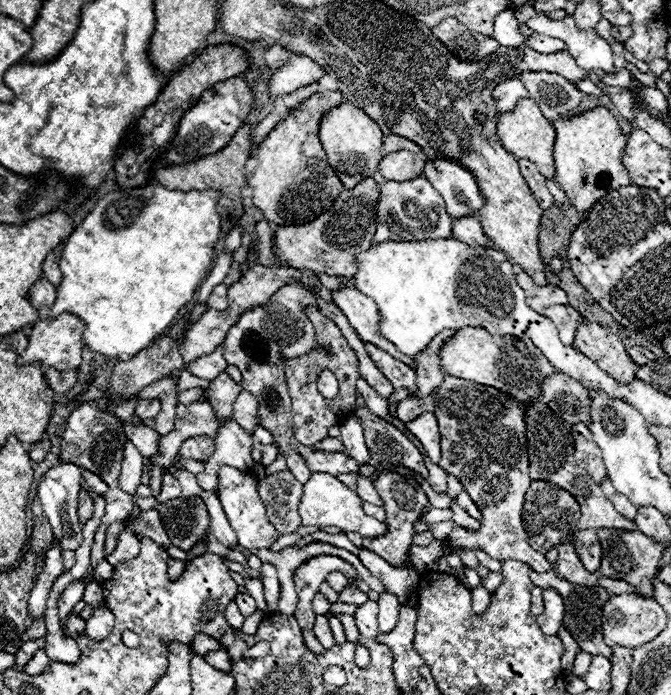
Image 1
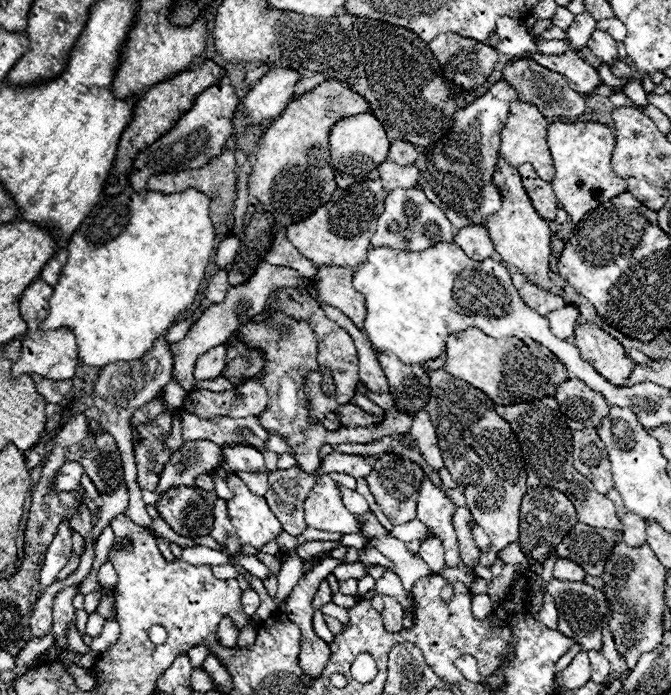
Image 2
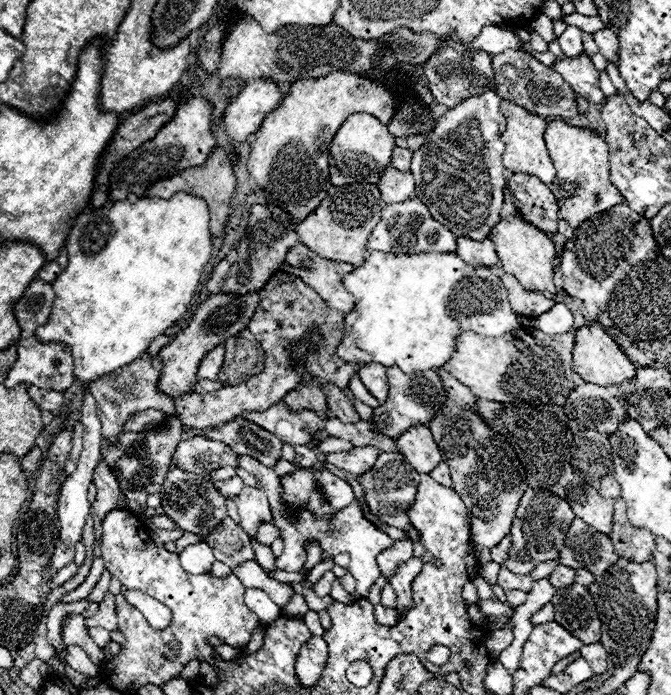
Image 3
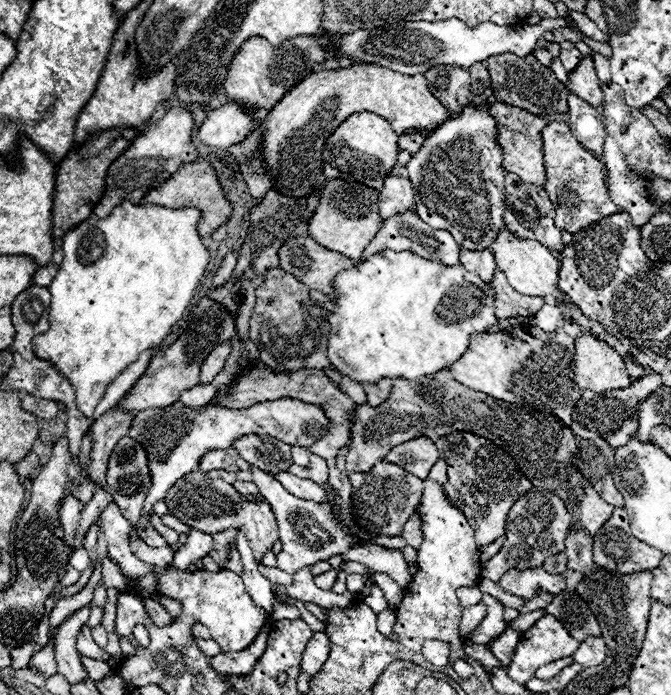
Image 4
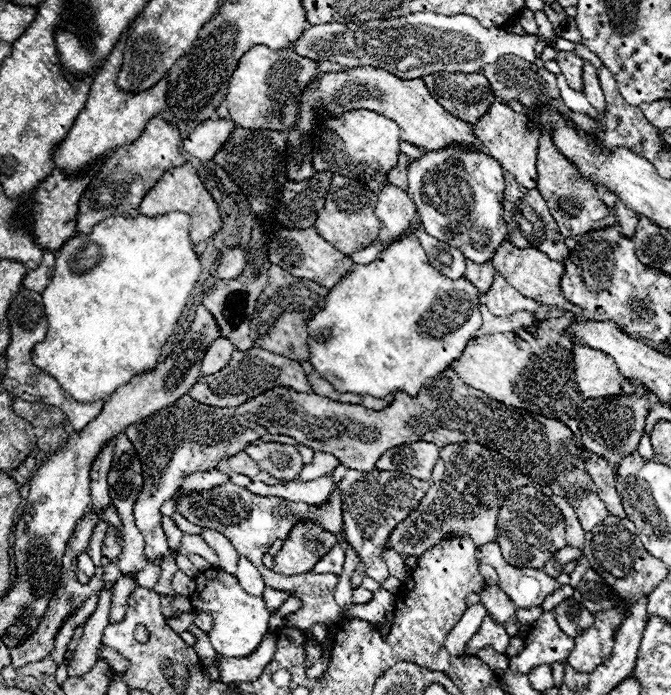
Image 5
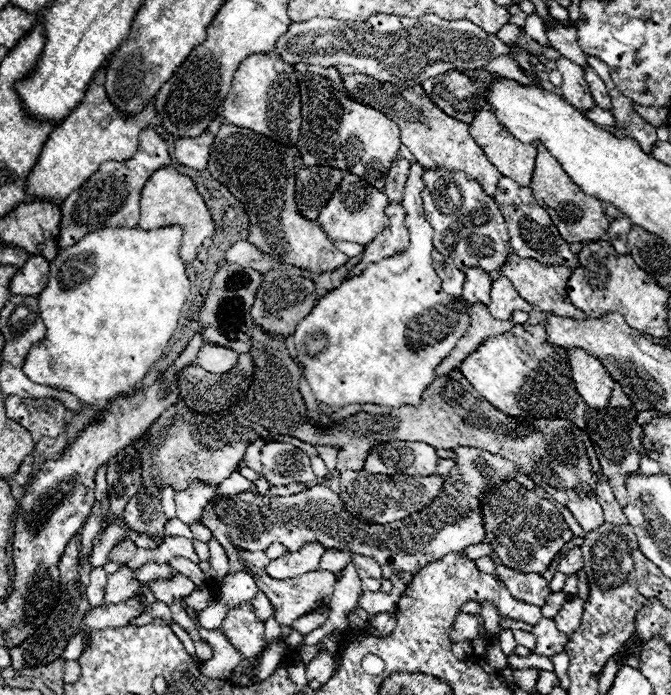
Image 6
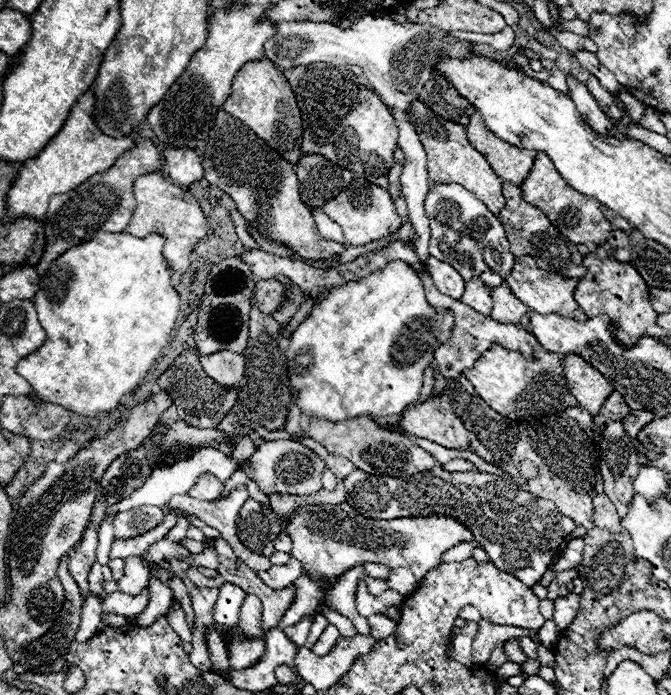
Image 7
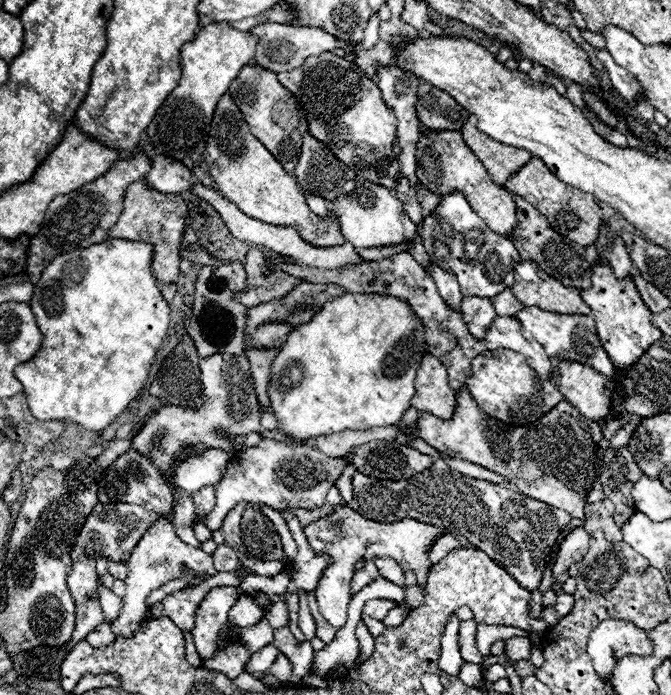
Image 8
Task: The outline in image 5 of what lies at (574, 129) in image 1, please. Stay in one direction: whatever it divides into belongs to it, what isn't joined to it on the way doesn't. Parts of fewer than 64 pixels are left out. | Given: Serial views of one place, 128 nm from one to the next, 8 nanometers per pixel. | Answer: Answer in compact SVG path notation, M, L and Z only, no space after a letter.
M550 130L542 132L540 146L538 146L536 168L538 168L538 174L540 174L540 182L538 182L536 188L546 198L546 204L550 208L554 220L558 222L562 236L574 238L574 236L580 236L584 232L590 232L590 230L596 230L596 228L602 228L602 226L612 226L612 224L618 222L616 212L600 200L594 182L584 178L576 170L576 166L554 146Z

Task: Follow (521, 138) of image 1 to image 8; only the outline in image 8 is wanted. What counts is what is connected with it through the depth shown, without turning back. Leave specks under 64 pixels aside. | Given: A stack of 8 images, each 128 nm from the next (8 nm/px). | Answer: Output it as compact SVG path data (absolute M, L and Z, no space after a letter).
M470 116L466 120L466 124L462 128L462 136L464 136L466 146L470 146L470 150L474 150L474 154L478 154L480 162L486 166L492 180L502 186L504 186L504 182L508 182L508 178L512 174L516 174L532 158L532 154L528 150L520 150L520 148L502 144L490 136L486 136L484 132L480 132L476 126L476 116Z

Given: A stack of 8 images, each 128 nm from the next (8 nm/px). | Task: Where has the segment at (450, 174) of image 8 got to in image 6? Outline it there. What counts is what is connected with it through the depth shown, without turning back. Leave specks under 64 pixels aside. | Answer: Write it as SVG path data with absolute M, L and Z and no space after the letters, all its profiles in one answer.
M350 74L342 76L342 84L346 88L346 94L362 102L366 106L372 106L386 114L390 120L394 120L400 128L400 140L410 148L414 158L424 166L450 166L454 170L462 170L470 174L470 178L478 178L482 186L486 186L486 192L490 196L496 194L498 180L502 174L490 164L482 148L476 144L476 140L470 136L470 126L466 122L460 122L456 118L450 118L444 114L424 92L422 86L412 86L412 88L398 88L390 82L378 82L366 74Z

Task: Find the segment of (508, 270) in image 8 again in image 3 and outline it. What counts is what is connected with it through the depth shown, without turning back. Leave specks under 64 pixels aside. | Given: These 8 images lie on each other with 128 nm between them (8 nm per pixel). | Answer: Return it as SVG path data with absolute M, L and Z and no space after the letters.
M488 90L482 96L468 98L462 104L446 110L438 118L436 128L428 134L426 144L414 152L410 172L414 174L416 180L416 196L422 202L426 202L426 206L430 206L434 218L450 226L450 232L454 232L456 238L466 236L482 240L490 234L492 226L500 218L500 208L504 204L504 184L506 184L506 168L502 164L504 142L500 140L500 134L506 128L506 118L500 112L502 102L504 98L500 98L494 90Z

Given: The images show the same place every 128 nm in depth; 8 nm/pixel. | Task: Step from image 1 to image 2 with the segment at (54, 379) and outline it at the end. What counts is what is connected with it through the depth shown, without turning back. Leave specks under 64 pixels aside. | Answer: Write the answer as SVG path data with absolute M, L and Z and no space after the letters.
M40 378L36 382L36 390L46 398L46 402L58 404L72 388L72 380L48 380L48 378Z

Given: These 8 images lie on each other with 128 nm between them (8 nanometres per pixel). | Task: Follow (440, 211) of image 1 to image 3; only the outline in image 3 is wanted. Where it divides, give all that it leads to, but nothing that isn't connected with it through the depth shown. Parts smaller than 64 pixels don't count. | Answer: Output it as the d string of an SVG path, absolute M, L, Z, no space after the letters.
M408 198L398 204L386 204L382 208L382 220L370 234L366 248L392 254L418 254L426 250L456 252L456 236L444 224L432 218L428 206L424 206L418 198Z

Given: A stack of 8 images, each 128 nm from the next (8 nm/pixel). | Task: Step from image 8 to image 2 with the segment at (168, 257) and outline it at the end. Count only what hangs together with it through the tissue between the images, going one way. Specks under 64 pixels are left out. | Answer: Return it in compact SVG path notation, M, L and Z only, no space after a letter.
M232 136L222 154L216 158L210 158L210 162L198 170L182 170L182 172L172 172L172 174L158 174L154 178L148 180L148 188L152 192L164 192L164 194L174 194L174 192L184 192L186 188L196 188L196 190L204 190L204 194L210 194L212 198L212 206L210 206L210 214L212 214L212 222L216 228L218 236L228 236L232 234L234 228L234 200L236 200L236 158L234 158L234 150L236 150L236 138Z

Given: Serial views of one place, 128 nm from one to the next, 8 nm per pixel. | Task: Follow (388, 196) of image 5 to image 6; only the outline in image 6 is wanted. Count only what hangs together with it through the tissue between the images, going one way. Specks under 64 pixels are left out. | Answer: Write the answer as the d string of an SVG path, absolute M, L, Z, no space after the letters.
M388 204L386 216L390 218L390 226L378 234L378 238L366 246L366 254L362 256L362 262L356 266L356 272L364 268L364 264L388 258L390 254L404 250L408 246L408 230L406 230L406 210L402 204Z

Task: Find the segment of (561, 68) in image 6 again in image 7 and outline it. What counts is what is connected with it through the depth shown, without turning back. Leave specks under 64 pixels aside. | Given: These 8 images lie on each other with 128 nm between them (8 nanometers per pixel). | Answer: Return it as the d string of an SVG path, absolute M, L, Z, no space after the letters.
M566 76L566 82L568 82L568 90L570 90L568 98L574 102L576 110L582 114L582 118L600 134L616 134L614 124L602 112L602 108L594 100L594 96L588 92L586 84L580 82L576 76Z

